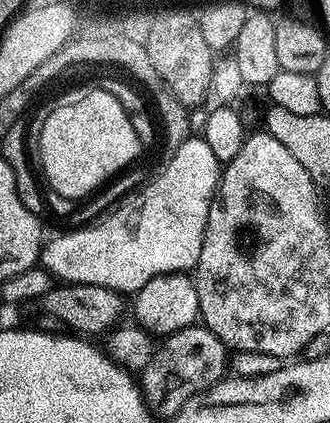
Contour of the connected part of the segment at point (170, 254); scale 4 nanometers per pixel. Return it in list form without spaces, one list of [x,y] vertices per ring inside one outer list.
[[[187,137],[175,147],[169,164],[142,191],[135,192],[133,196],[130,194],[100,221],[87,227],[57,233],[50,243],[48,240],[41,249],[40,266],[52,276],[63,278],[60,280],[99,285],[118,293],[136,293],[160,275],[192,272],[201,260],[205,227],[209,223],[209,208],[215,202],[223,176],[223,163],[211,151],[211,146],[202,137],[193,138]]]

